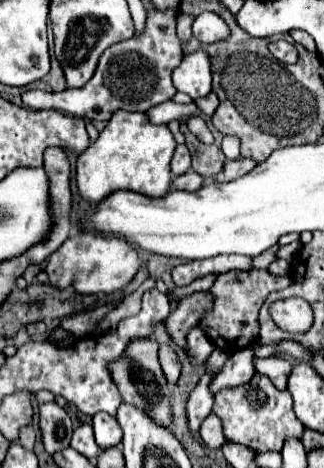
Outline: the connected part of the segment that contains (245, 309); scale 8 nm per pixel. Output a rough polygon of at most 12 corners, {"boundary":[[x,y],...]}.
{"boundary":[[267,269],[227,271],[199,323],[231,355],[259,337],[259,309],[293,285]]}

